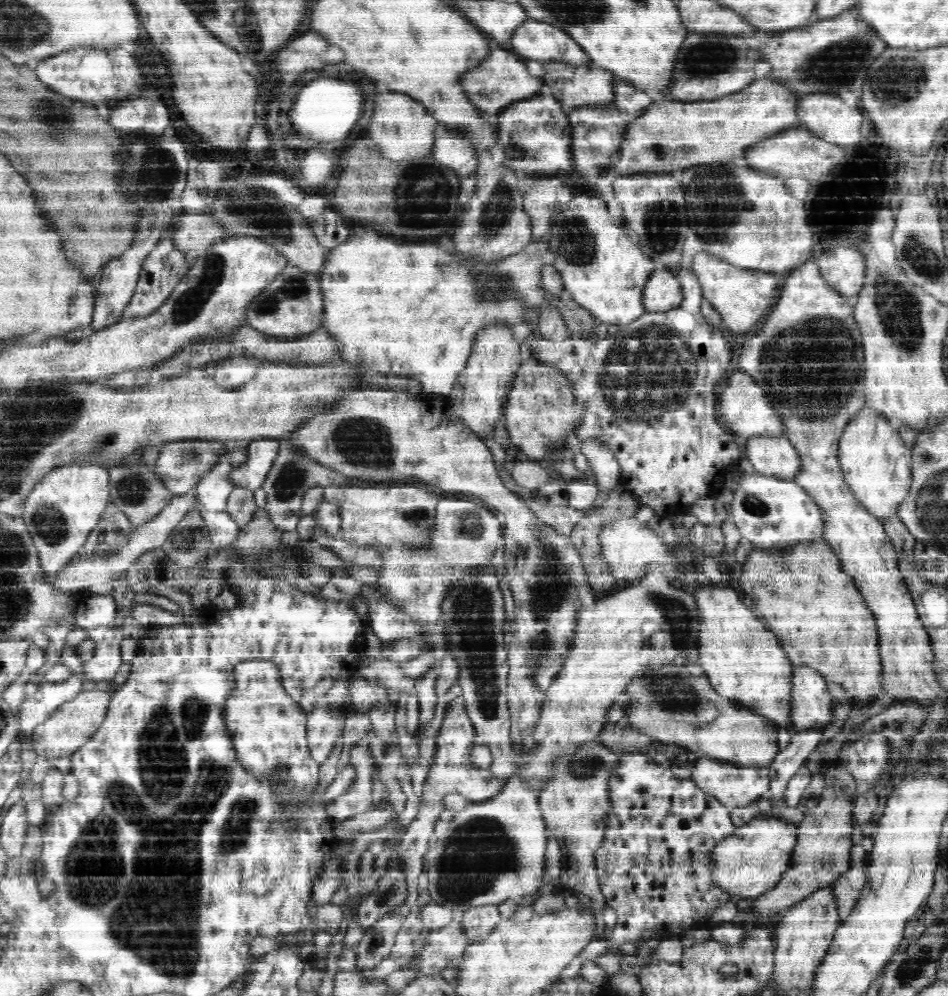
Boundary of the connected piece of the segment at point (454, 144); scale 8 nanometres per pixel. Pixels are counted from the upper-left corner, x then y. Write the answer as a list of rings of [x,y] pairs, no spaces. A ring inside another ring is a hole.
[[[447,131],[444,137],[438,138],[436,148],[433,150],[433,156],[438,159],[443,165],[446,165],[452,170],[456,170],[458,178],[468,178],[474,172],[474,154],[470,154],[470,148],[466,146],[465,140],[461,140],[461,136]]]

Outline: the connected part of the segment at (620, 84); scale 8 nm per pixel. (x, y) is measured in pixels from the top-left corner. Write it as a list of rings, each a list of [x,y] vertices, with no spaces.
[[[616,77],[616,93],[618,93],[618,102],[615,107],[626,114],[628,122],[636,122],[646,114],[646,110],[656,102],[652,96],[648,96],[644,90],[636,90],[627,84],[623,79]]]

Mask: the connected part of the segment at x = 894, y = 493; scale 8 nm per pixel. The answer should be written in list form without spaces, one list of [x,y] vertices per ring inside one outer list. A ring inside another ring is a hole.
[[[864,408],[849,425],[839,440],[838,458],[846,484],[859,504],[880,521],[898,516],[904,498],[912,484],[912,449],[904,445],[898,431],[880,414]]]

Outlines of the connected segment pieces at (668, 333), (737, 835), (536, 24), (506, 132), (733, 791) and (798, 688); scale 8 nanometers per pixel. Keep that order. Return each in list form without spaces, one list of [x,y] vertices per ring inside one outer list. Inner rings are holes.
[[[693,264],[679,265],[680,269],[677,270],[677,275],[683,290],[685,290],[686,299],[678,308],[648,311],[644,316],[638,318],[638,320],[619,326],[619,331],[613,336],[608,335],[606,338],[600,339],[595,343],[588,343],[587,339],[579,339],[574,336],[564,341],[552,341],[544,339],[537,329],[528,333],[523,339],[516,339],[521,354],[527,354],[528,358],[535,359],[540,363],[561,368],[563,372],[566,371],[576,381],[576,386],[574,386],[576,387],[576,393],[586,403],[586,409],[588,409],[586,418],[584,418],[584,424],[580,428],[580,439],[590,437],[602,437],[602,439],[606,439],[612,445],[612,448],[614,448],[614,453],[616,453],[616,457],[620,461],[621,474],[619,478],[622,478],[628,484],[627,487],[630,492],[640,499],[642,506],[650,507],[658,516],[669,519],[688,512],[691,509],[691,505],[695,504],[700,497],[717,496],[718,492],[723,490],[728,471],[732,468],[734,469],[740,463],[743,458],[742,454],[745,451],[745,441],[740,440],[738,434],[730,431],[728,426],[723,424],[719,410],[720,396],[722,396],[722,390],[726,388],[726,382],[730,379],[730,368],[734,366],[734,358],[736,358],[734,352],[738,352],[738,348],[732,348],[730,338],[724,338],[722,330],[716,328],[714,322],[706,322],[706,319],[704,319],[700,311],[700,304],[705,299],[705,295],[703,294],[700,277],[696,276]]]
[[[774,813],[762,819],[753,818],[750,822],[738,827],[737,830],[738,832],[734,832],[730,840],[724,840],[725,842],[715,851],[714,879],[720,887],[730,891],[730,896],[738,894],[741,898],[756,898],[767,890],[773,889],[780,882],[782,875],[792,866],[794,850],[798,843],[798,825]]]
[[[530,20],[518,29],[512,48],[532,60],[562,62],[572,66],[593,64],[590,55],[568,34],[568,30],[542,20]]]
[[[534,98],[534,102],[524,102],[522,106],[514,106],[514,110],[506,110],[498,123],[502,122],[502,142],[506,142],[506,154],[512,156],[514,166],[518,170],[540,170],[540,172],[568,172],[574,168],[574,127],[570,123],[569,114],[564,112],[562,104],[556,98]]]
[[[700,759],[696,762],[694,779],[705,793],[714,795],[720,802],[730,809],[736,806],[754,806],[757,800],[764,794],[769,795],[773,779],[769,766],[738,765],[735,763],[716,762],[717,759]]]
[[[798,668],[794,674],[794,731],[824,731],[835,714],[825,676],[810,668]]]

